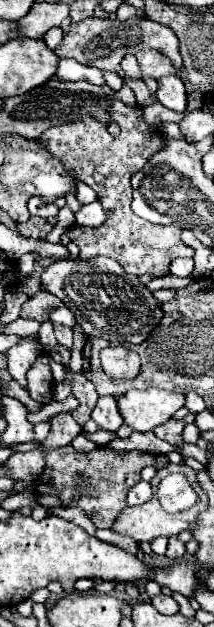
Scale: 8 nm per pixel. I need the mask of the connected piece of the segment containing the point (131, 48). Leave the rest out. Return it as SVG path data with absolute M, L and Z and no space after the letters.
M140 16L136 20L128 20L128 24L120 24L118 20L86 18L82 22L78 22L78 24L72 24L72 28L64 34L62 46L58 46L54 52L58 56L62 56L62 58L74 58L80 64L96 66L100 70L112 70L118 76L124 76L122 74L122 68L120 68L120 60L124 58L124 54L126 52L136 54L138 50L146 50L146 48L160 50L164 56L168 56L172 60L172 66L176 70L182 70L184 68L182 66L182 56L178 52L176 34L170 28L162 26L162 24L148 20L146 16Z

